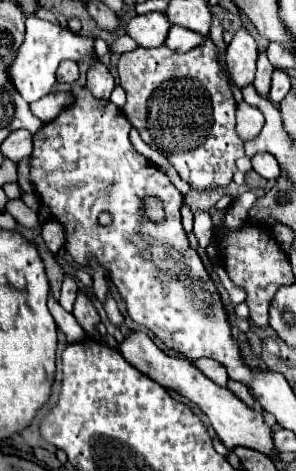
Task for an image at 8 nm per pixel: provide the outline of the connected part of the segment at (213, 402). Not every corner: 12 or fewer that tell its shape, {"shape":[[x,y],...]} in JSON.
{"shape":[[128,332],[126,362],[194,402],[228,450],[274,454],[260,408],[250,410],[194,362]]}

